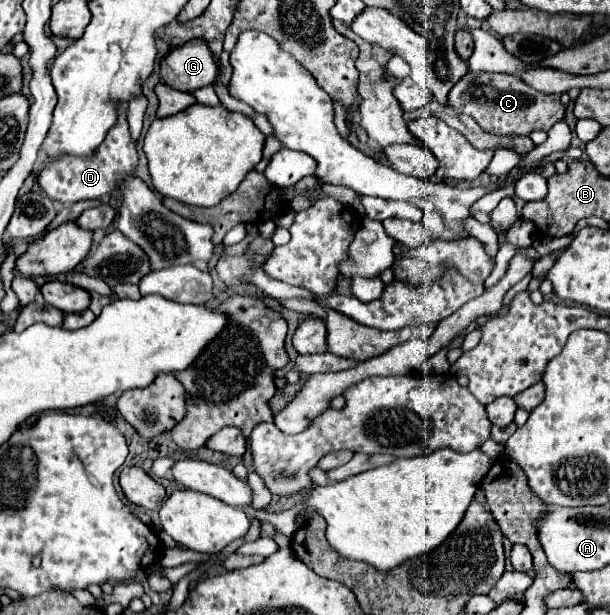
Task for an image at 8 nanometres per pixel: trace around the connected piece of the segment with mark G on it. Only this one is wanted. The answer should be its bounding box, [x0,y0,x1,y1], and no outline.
[161,39,219,93]

